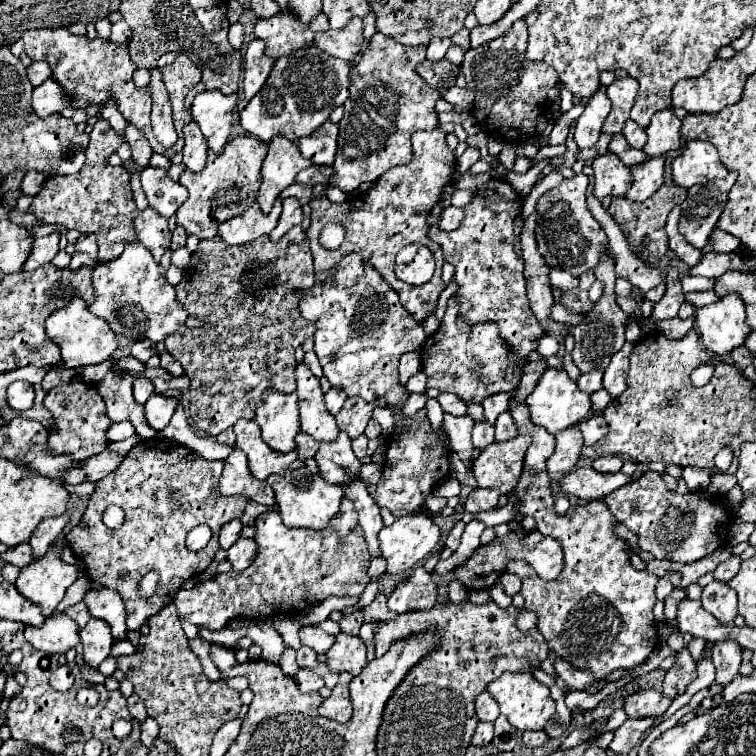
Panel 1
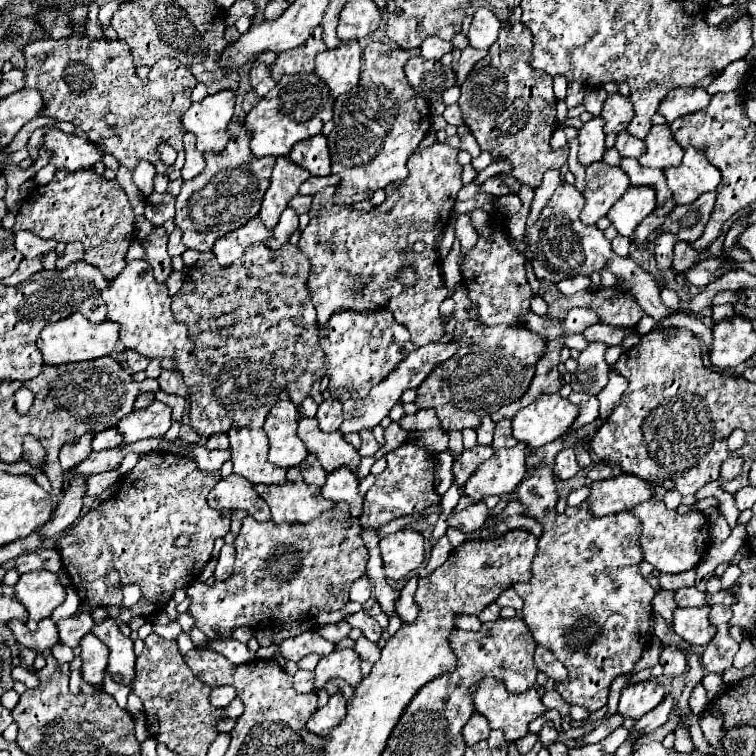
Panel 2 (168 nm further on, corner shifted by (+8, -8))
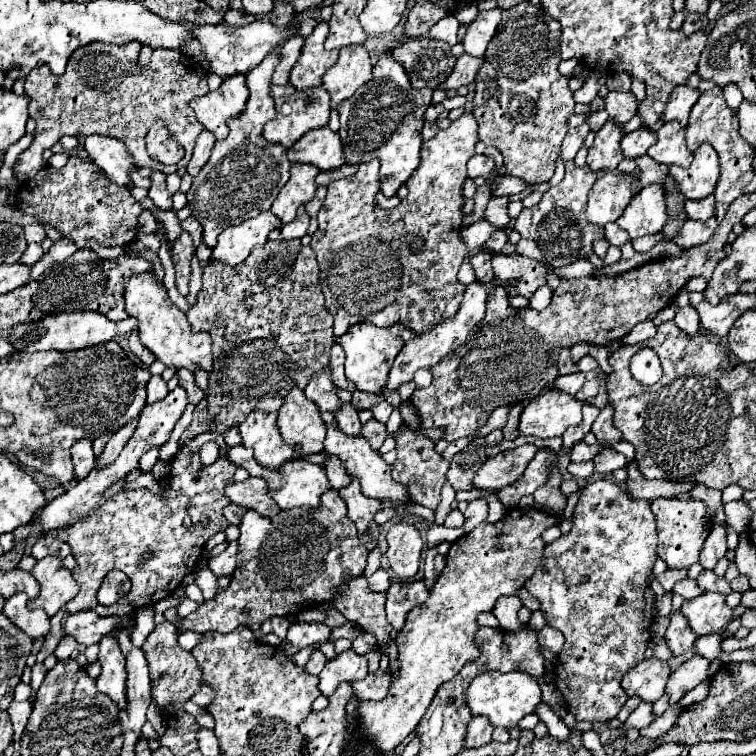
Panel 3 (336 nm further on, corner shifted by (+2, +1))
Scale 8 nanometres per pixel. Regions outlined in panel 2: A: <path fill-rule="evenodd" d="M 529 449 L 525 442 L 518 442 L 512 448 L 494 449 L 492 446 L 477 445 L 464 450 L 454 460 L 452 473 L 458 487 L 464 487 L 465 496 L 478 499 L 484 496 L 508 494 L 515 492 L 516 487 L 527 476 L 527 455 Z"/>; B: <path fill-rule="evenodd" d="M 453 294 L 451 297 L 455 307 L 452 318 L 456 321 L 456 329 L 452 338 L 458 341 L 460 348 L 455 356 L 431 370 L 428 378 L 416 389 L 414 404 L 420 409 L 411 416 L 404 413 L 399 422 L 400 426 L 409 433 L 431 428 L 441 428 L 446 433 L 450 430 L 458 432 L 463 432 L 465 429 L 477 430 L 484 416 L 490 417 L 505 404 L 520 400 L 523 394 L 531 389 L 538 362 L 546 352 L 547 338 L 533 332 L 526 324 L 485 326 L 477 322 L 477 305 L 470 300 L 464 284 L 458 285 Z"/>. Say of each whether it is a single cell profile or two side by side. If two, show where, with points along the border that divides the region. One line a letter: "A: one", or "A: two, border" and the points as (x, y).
A: two, border (495, 449), (493, 454), (463, 484), (464, 486)
B: two, border (419, 410), (430, 407), (435, 412), (440, 427)

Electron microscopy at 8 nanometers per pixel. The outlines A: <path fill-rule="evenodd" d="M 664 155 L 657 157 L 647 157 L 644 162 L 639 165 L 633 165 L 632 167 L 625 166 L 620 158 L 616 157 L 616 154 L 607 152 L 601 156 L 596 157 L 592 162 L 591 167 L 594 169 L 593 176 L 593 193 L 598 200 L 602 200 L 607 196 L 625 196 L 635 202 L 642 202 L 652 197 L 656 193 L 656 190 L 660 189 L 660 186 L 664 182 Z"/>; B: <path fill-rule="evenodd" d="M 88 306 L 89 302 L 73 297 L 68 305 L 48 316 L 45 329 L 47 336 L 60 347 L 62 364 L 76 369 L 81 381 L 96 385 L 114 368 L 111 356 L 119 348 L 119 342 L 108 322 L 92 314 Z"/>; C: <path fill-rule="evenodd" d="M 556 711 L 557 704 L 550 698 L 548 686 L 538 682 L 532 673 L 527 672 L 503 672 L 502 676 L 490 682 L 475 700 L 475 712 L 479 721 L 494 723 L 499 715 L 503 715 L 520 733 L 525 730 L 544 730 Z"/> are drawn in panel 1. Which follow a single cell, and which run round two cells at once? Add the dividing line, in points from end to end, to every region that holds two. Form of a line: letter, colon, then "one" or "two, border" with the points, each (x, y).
A: two, border (630, 167), (629, 171), (632, 181), (625, 195)
B: two, border (110, 357), (99, 363), (81, 365), (77, 370)
C: two, border (484, 689), (495, 701), (500, 714)

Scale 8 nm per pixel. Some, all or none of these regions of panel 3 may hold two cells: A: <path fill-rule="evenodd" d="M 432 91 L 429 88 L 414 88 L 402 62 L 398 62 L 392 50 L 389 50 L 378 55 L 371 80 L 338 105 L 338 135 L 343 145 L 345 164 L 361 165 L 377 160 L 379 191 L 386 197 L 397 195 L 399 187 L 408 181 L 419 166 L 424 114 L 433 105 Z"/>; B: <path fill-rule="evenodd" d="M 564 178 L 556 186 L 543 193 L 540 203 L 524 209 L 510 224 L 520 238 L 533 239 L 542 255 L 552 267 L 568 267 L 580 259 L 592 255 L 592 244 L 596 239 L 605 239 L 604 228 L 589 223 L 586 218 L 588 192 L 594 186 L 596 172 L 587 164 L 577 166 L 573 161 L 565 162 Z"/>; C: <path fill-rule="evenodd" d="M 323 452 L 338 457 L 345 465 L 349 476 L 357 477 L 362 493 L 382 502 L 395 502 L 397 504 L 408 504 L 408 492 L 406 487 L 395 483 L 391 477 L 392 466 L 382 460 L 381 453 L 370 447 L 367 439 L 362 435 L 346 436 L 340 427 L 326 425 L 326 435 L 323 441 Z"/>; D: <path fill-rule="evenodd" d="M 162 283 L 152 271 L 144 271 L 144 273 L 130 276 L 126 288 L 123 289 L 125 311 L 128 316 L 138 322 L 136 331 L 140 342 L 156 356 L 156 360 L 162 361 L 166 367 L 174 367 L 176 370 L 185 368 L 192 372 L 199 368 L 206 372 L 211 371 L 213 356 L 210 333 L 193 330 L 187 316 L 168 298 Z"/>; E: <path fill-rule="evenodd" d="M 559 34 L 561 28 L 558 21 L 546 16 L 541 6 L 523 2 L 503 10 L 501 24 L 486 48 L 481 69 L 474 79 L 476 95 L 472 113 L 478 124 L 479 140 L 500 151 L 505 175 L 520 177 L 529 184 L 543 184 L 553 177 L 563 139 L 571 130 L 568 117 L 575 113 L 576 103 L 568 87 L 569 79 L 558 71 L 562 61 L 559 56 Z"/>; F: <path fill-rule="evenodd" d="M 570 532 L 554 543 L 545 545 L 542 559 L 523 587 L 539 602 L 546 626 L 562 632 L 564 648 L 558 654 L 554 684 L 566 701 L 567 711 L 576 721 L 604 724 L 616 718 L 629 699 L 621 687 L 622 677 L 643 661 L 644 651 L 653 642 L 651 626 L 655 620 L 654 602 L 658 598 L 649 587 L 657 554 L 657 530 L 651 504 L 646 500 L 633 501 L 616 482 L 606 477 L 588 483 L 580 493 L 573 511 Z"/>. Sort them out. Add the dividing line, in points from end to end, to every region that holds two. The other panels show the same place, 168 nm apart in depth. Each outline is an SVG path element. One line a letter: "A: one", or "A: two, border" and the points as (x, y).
A: one
B: one
C: one
D: one
E: one
F: one

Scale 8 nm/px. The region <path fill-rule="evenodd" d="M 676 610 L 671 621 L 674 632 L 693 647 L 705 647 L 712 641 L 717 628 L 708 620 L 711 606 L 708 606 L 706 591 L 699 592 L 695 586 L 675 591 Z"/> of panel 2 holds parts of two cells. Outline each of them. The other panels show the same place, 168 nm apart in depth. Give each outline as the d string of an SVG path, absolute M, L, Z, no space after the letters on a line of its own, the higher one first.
M695 586L684 587L675 591L675 602L677 607L700 607L708 605L706 591L699 592Z
M711 606L677 607L671 621L674 632L693 647L705 647L712 641L717 628L708 620Z

